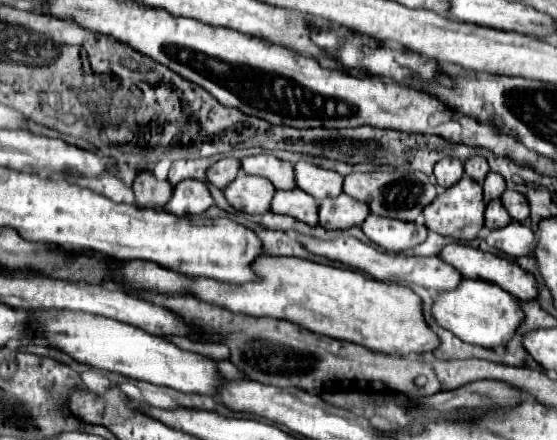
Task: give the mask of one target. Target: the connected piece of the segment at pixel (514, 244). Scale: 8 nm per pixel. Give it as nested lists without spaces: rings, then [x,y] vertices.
[[[511,222],[505,228],[489,230],[489,234],[485,236],[485,242],[491,248],[503,252],[503,254],[519,258],[519,256],[525,256],[525,254],[533,252],[535,234],[533,234],[533,230],[527,224]]]

